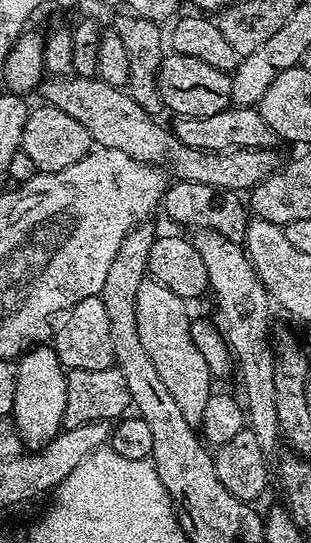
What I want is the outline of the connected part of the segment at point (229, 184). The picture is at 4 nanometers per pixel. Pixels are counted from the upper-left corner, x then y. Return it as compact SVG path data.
M73 74L71 77L48 77L41 82L38 95L49 107L62 109L69 117L74 117L81 125L86 125L96 147L118 149L126 157L150 163L165 172L173 171L177 180L198 181L200 184L214 185L227 191L242 193L250 191L273 172L280 169L282 158L273 148L233 148L230 151L204 151L182 145L171 130L160 127L160 119L146 113L138 101L134 101L127 90L120 91L115 82L106 79L87 79Z

